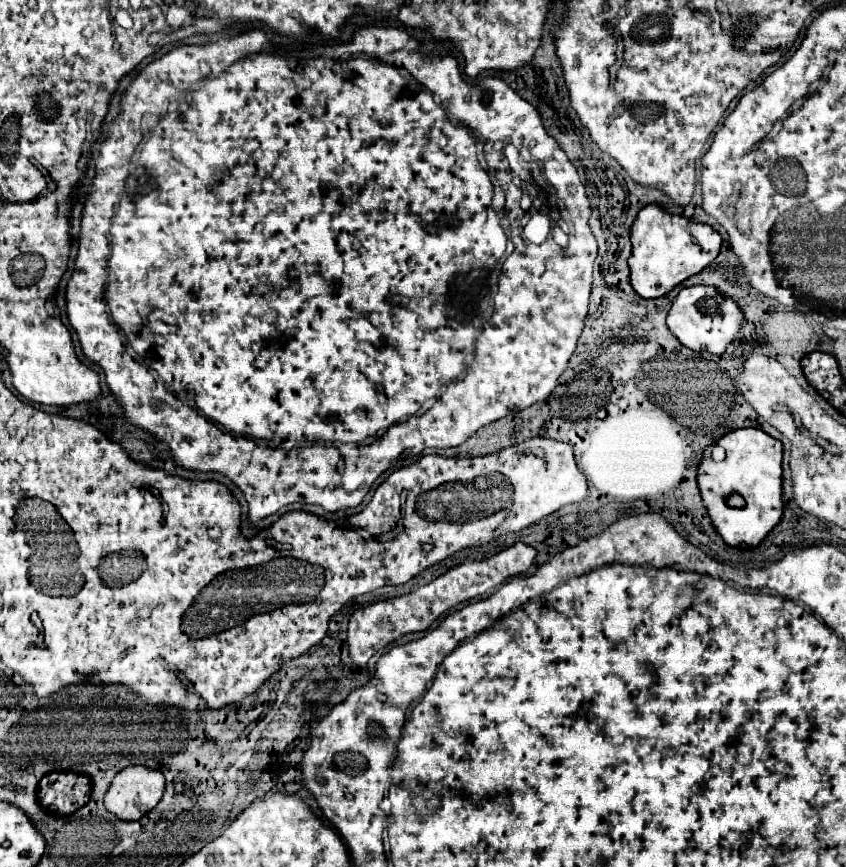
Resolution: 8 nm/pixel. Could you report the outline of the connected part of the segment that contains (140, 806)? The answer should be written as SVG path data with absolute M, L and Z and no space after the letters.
M128 766L112 780L104 806L124 822L142 818L152 810L164 792L164 776L146 766Z

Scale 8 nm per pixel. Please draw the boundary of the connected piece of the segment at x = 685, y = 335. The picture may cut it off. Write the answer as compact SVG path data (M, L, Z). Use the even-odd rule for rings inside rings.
M692 286L680 290L674 298L672 308L668 312L668 328L672 334L690 350L694 352L710 352L710 354L724 354L726 348L736 340L744 324L744 312L732 298L724 298L712 286Z

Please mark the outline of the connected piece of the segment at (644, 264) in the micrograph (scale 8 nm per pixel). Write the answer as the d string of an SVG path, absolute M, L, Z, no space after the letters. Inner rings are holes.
M656 204L640 210L632 224L630 238L630 284L642 298L660 298L690 276L702 272L718 256L722 246L722 238L712 226L690 222L684 216L670 216L662 212Z

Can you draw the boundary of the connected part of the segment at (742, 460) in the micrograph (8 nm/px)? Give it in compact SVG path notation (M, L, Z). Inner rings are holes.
M742 428L728 432L722 436L716 446L720 446L726 456L724 460L712 458L712 446L706 448L704 458L698 468L698 486L716 526L718 534L724 538L726 544L738 548L756 548L768 532L780 522L784 512L782 502L782 442L774 440L762 430L756 428ZM740 494L744 498L744 508L726 506L728 496Z

